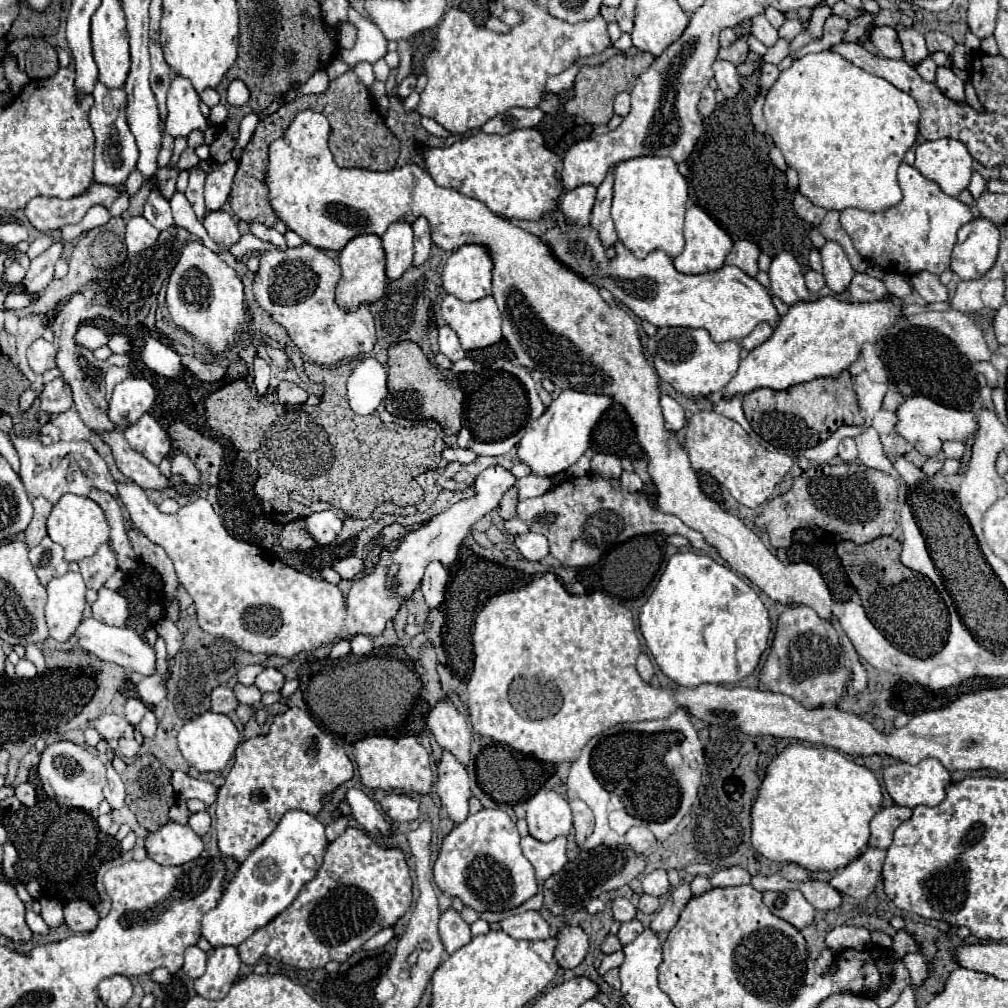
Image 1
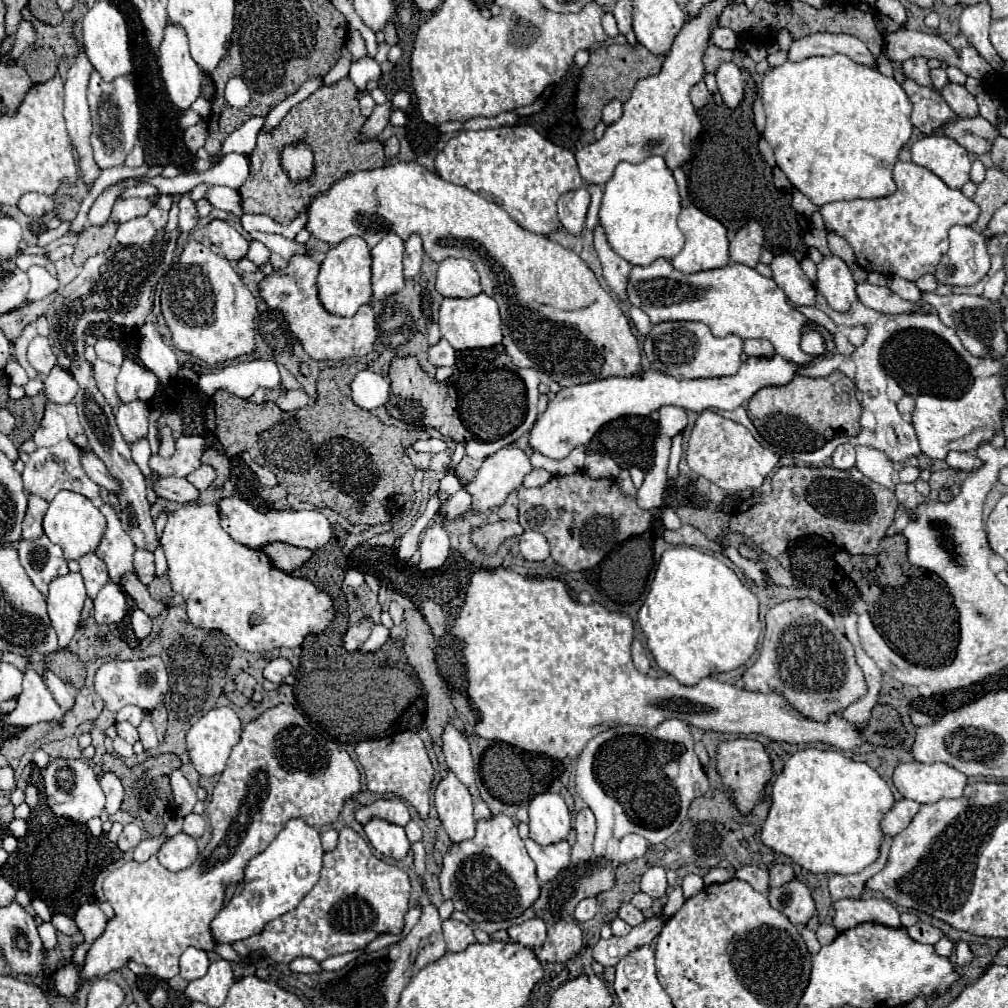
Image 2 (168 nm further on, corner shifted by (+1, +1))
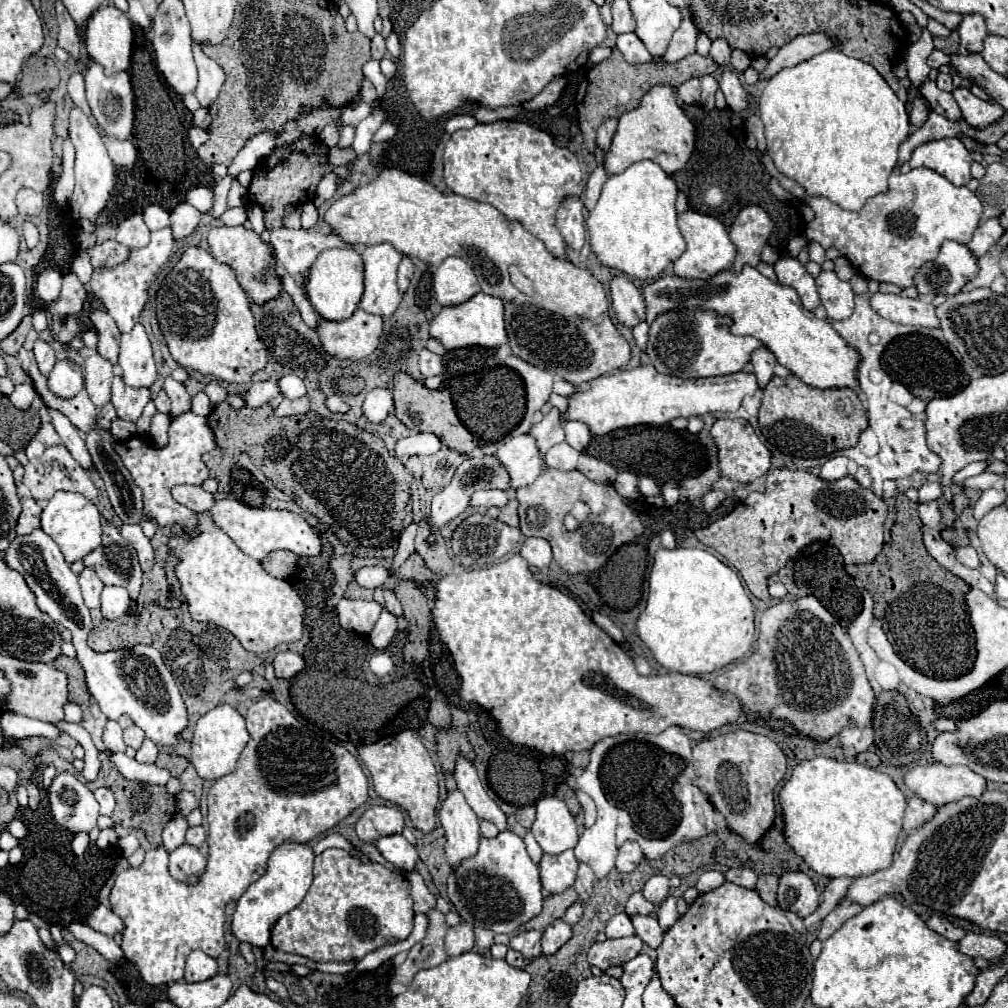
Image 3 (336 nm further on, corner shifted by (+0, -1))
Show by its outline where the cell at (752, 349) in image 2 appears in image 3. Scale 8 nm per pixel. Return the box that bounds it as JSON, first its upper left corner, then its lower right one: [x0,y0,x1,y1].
[751,349,775,389]

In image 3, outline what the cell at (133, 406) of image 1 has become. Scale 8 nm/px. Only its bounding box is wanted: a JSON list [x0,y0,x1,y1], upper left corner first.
[119,323,157,387]

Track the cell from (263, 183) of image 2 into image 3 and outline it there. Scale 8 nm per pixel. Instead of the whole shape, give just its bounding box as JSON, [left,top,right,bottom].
[249,137,351,229]

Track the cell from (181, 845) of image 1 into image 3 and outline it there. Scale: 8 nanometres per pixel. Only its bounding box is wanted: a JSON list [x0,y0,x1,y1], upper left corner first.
[169,843,207,885]

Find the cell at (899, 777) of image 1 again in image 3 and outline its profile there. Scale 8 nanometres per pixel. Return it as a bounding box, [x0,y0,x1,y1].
[905,763,987,805]

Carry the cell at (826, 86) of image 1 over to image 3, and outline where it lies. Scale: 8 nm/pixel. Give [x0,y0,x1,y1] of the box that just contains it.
[761,49,909,211]

